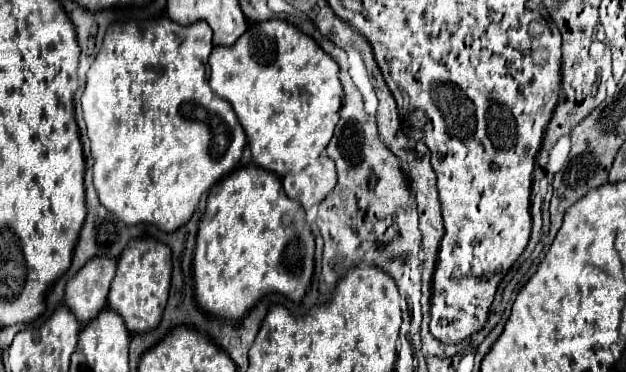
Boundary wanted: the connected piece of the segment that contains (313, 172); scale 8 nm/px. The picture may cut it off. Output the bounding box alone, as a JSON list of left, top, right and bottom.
[208,20,344,210]

